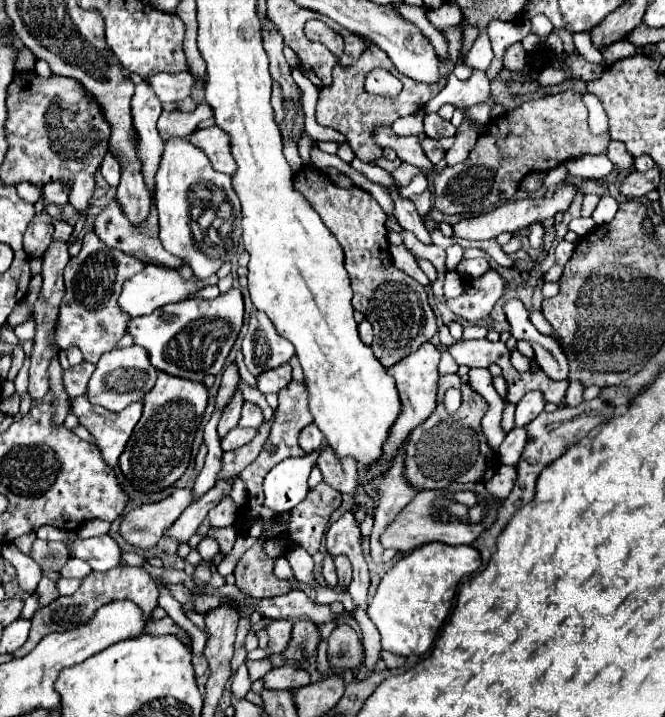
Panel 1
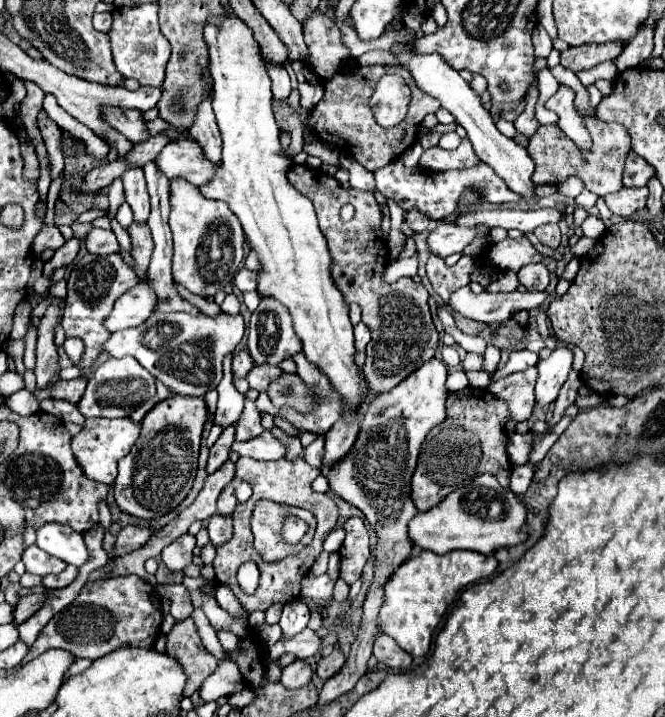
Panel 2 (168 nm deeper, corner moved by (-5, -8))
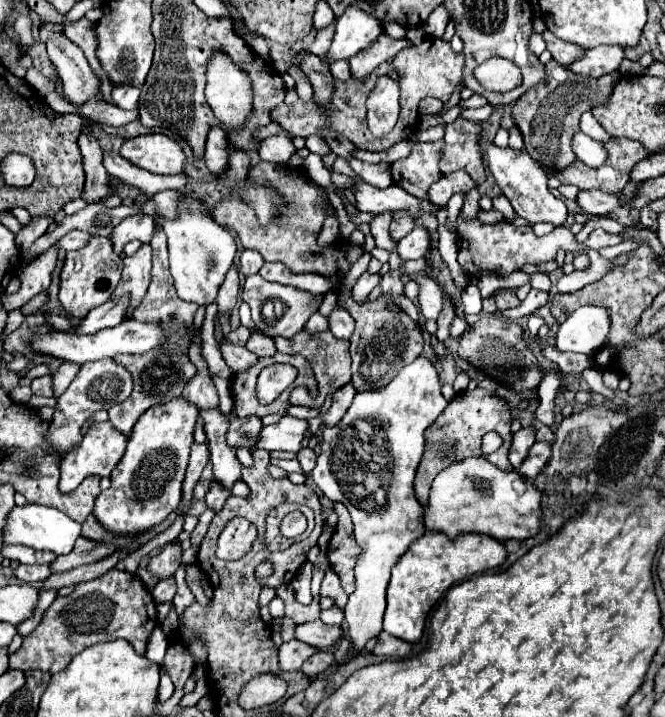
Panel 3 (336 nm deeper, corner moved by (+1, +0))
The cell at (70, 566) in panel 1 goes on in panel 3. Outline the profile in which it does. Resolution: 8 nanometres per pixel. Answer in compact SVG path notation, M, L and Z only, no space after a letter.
M43 563L43 565L19 565L15 569L15 577L19 577L25 583L45 581L49 575L51 575L51 567L47 563Z

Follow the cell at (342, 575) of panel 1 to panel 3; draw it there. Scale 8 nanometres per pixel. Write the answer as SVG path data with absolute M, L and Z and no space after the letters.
M335 503L335 513L339 515L339 521L337 521L333 537L329 541L327 555L329 555L331 569L341 579L343 589L353 591L355 589L353 567L355 567L355 561L359 555L359 545L353 539L353 523L351 523L349 509L343 503Z

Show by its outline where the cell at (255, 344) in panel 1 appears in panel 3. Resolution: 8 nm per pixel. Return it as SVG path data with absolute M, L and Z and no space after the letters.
M251 275L251 277L247 277L245 287L243 287L243 301L247 301L251 307L251 319L253 319L255 331L259 331L271 339L275 339L275 337L287 339L287 337L297 335L299 329L303 329L309 315L315 309L319 309L323 297L311 295L311 293L297 289L297 287L265 281L261 275Z

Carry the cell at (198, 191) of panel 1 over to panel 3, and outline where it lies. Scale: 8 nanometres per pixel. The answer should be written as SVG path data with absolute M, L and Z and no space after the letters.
M181 195L179 217L173 221L165 221L163 231L169 239L169 271L179 297L197 305L213 303L223 283L223 277L233 265L235 257L235 239L229 229L215 223L215 219L211 217L211 209L205 205L205 201Z

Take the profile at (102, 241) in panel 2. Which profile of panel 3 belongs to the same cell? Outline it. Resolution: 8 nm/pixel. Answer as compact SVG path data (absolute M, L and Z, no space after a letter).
M73 229L69 231L63 239L57 241L57 247L59 249L65 249L65 251L73 251L73 249L83 249L89 241L91 241L93 235L85 233L85 231L79 231L79 229Z

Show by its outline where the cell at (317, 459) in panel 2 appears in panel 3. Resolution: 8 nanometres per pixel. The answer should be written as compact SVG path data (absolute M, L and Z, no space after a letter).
M303 447L303 449L297 453L297 459L299 459L301 467L303 467L303 473L309 473L309 471L315 467L315 459L317 459L317 455L315 455L313 449Z

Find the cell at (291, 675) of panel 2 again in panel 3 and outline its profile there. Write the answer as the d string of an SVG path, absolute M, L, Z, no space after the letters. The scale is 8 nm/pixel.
M291 639L289 643L283 643L279 647L279 667L283 671L299 671L303 667L303 663L315 653L317 649L313 649L311 645L305 645L297 639Z

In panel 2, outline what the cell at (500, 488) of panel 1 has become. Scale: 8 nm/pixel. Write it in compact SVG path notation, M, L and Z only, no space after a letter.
M525 463L521 467L515 467L513 475L511 475L511 491L517 493L517 495L523 495L529 489L533 473L535 473L535 465L533 463Z

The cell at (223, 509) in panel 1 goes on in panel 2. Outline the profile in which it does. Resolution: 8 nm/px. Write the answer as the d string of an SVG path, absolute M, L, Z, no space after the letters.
M229 483L223 491L221 491L221 497L217 501L217 513L223 515L223 517L231 517L231 513L235 511L235 505L237 505L237 497L235 497L235 487L233 483Z

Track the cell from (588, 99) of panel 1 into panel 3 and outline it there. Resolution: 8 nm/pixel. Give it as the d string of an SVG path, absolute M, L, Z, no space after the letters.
M599 45L595 49L589 49L583 59L569 65L569 69L577 75L587 77L603 77L619 69L621 61L625 59L625 49L619 45Z

